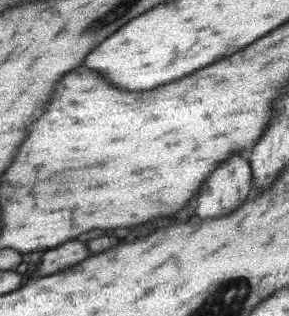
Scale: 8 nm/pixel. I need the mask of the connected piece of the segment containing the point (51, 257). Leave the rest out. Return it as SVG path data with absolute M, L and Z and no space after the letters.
M68 241L56 249L50 249L42 255L42 261L36 269L36 275L44 277L44 275L50 275L50 273L58 273L70 265L76 265L80 261L84 261L88 257L88 251L82 243L76 243L76 241Z

